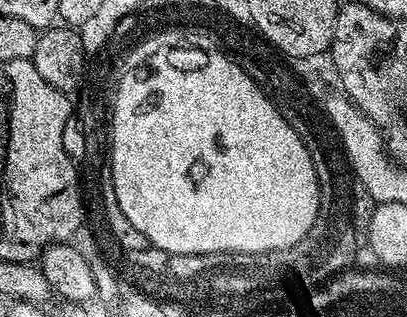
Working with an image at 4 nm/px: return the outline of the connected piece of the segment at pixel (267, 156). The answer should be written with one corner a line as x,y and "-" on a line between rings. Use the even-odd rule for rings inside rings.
212,58
204,70
200,70
200,82
192,84
186,78
178,76
178,80
170,80
168,74
152,74
152,80
138,78
133,74
122,84
122,92
118,92
117,99
117,131
115,139
110,143
109,160
112,182
115,184
116,202
120,202
120,210
124,210
124,218
140,230
140,234
147,236
151,245
172,255
198,255
209,252
270,252
280,251
281,248
291,247
300,242
316,222
318,208
318,170
313,168
312,158
296,130
284,122
282,111
274,105
267,93
262,91
240,66
231,60

